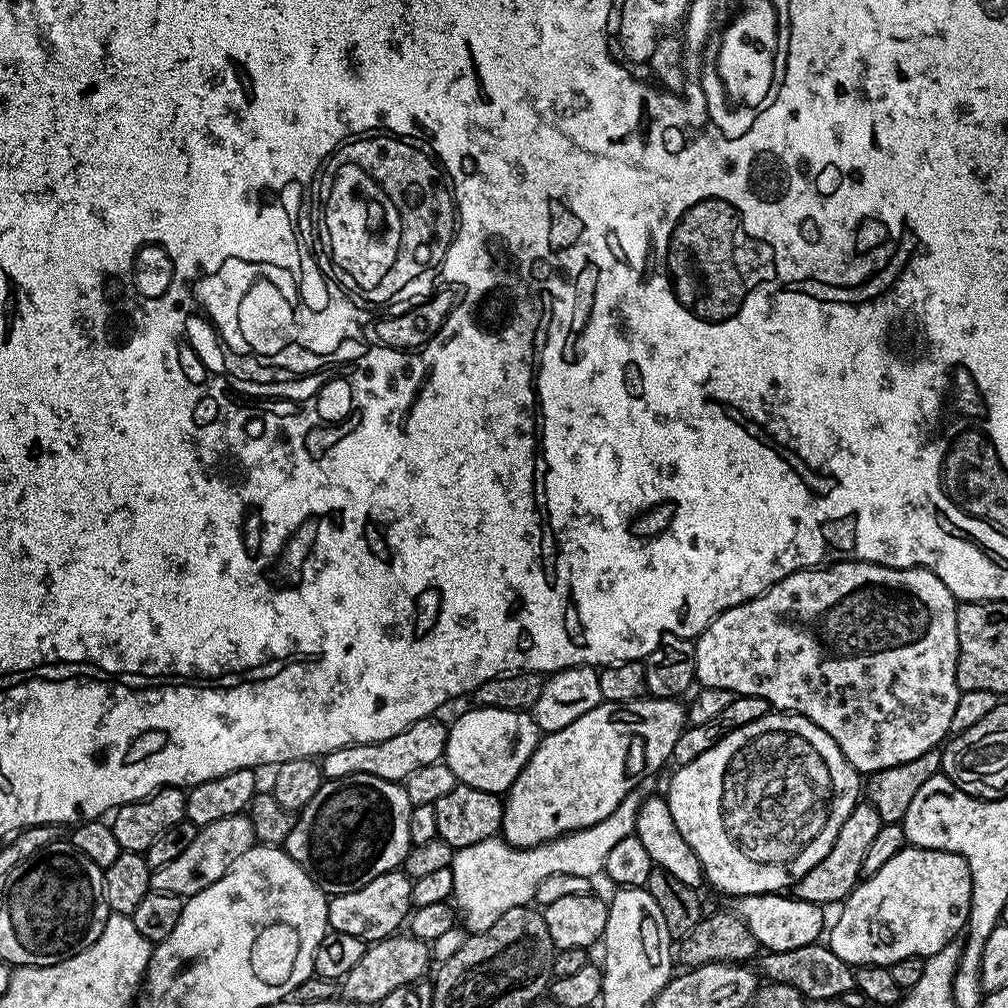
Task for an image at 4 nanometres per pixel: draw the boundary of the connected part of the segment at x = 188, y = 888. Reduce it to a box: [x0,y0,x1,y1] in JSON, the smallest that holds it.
[150,814,257,897]

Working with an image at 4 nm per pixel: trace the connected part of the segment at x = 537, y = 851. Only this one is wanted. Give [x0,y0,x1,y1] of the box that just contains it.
[451,791,641,933]

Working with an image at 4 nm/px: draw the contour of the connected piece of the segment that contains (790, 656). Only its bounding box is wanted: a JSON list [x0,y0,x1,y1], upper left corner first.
[694,560,961,774]

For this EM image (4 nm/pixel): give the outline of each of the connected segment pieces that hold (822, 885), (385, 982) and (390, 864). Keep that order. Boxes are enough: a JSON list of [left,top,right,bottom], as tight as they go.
[[794,803,880,906],[343,934,430,1005],[282,774,413,897]]

